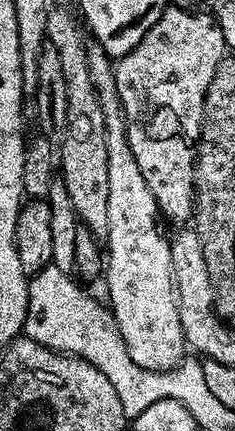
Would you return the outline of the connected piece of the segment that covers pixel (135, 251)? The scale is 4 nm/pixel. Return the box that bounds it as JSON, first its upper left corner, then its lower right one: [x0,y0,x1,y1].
[86,44,188,370]

